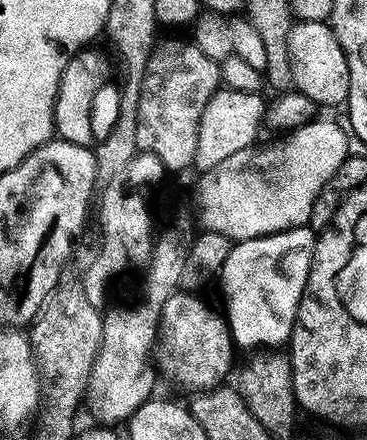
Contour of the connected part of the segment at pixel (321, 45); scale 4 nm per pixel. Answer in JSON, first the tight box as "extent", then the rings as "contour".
{"extent":[289,19,350,106],"contour":[[[299,19],[290,31],[289,50],[294,88],[297,91],[304,93],[315,106],[345,105],[350,89],[348,62],[334,29],[329,23]]]}

